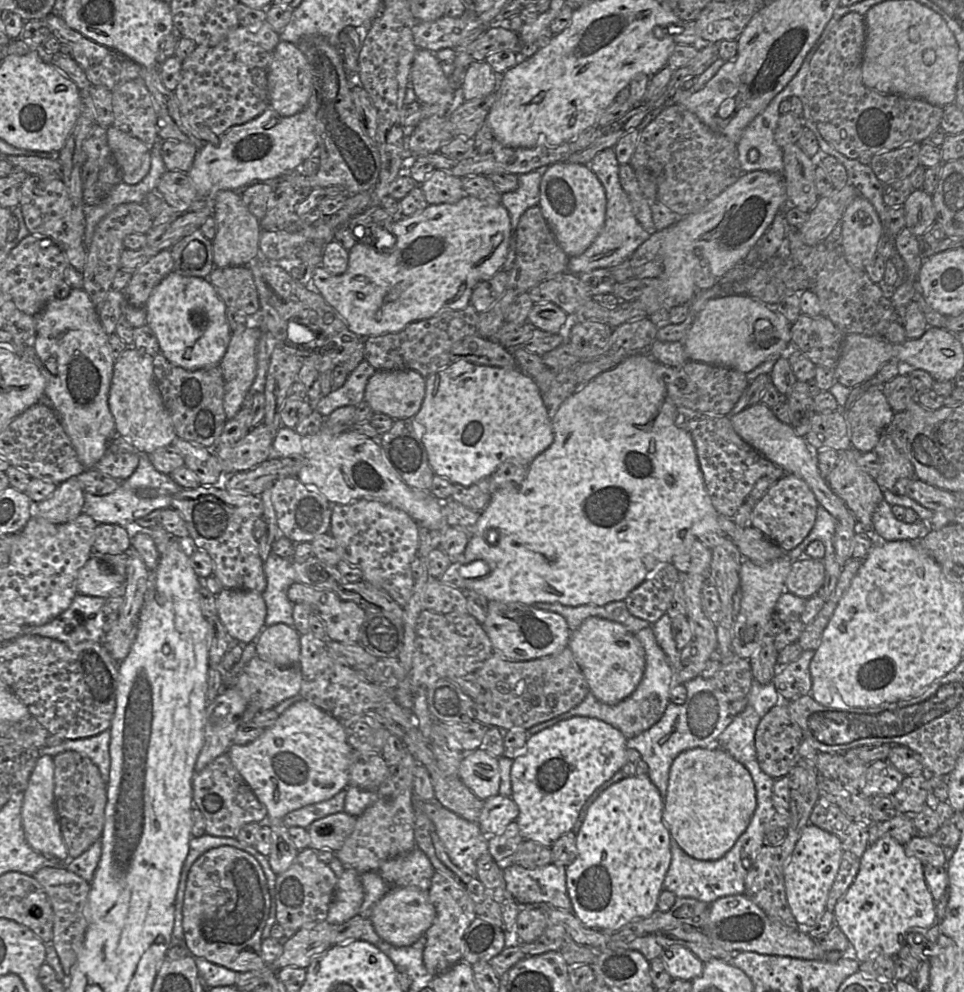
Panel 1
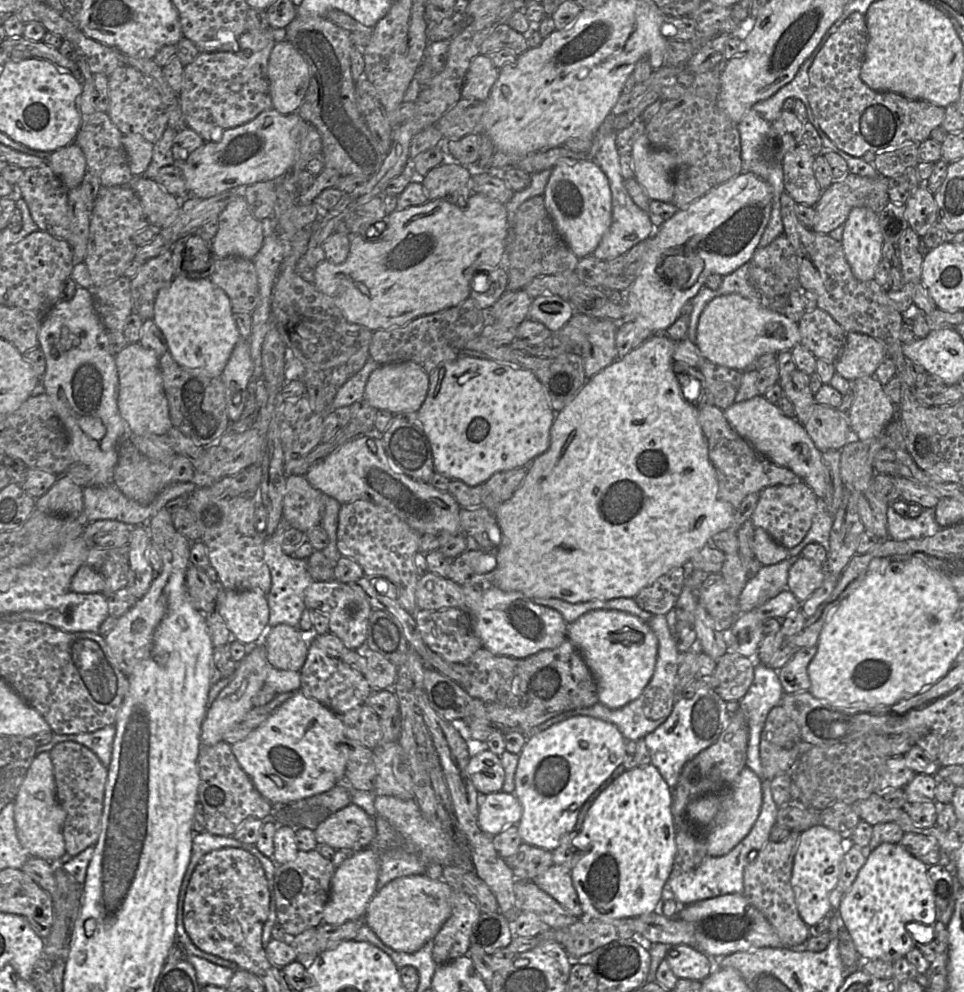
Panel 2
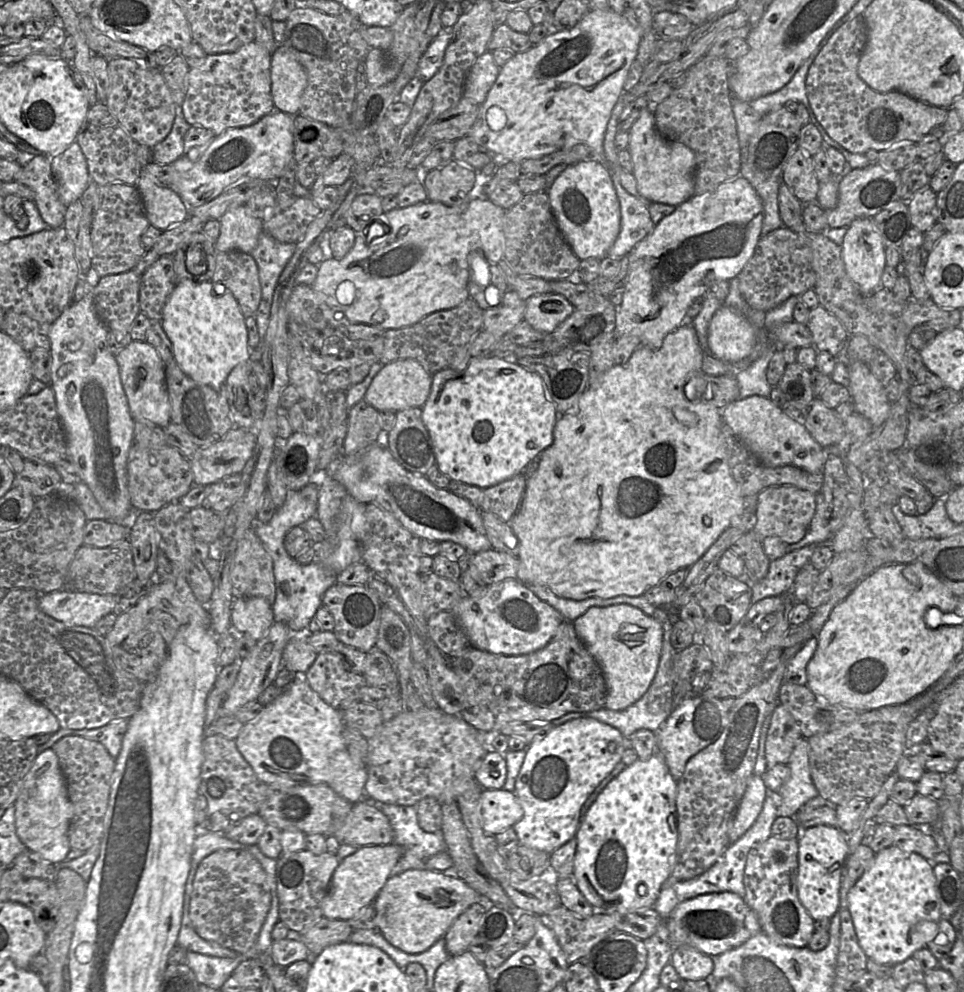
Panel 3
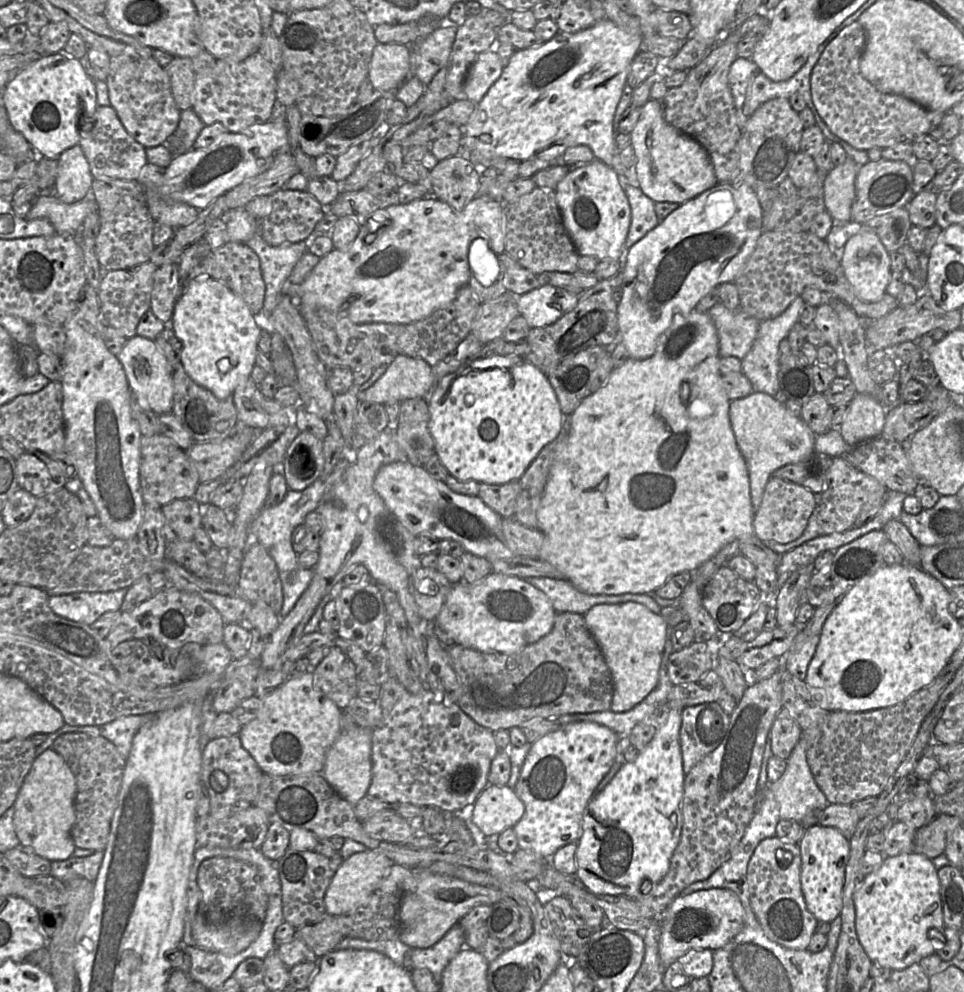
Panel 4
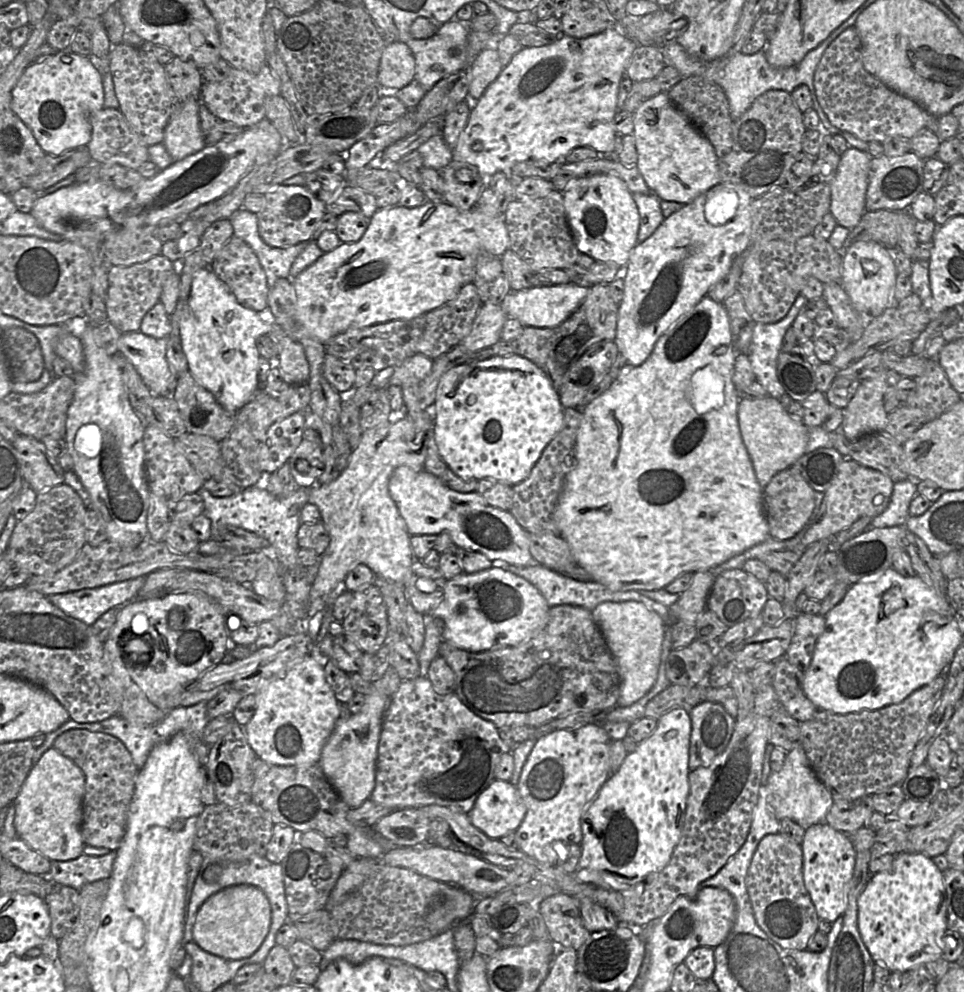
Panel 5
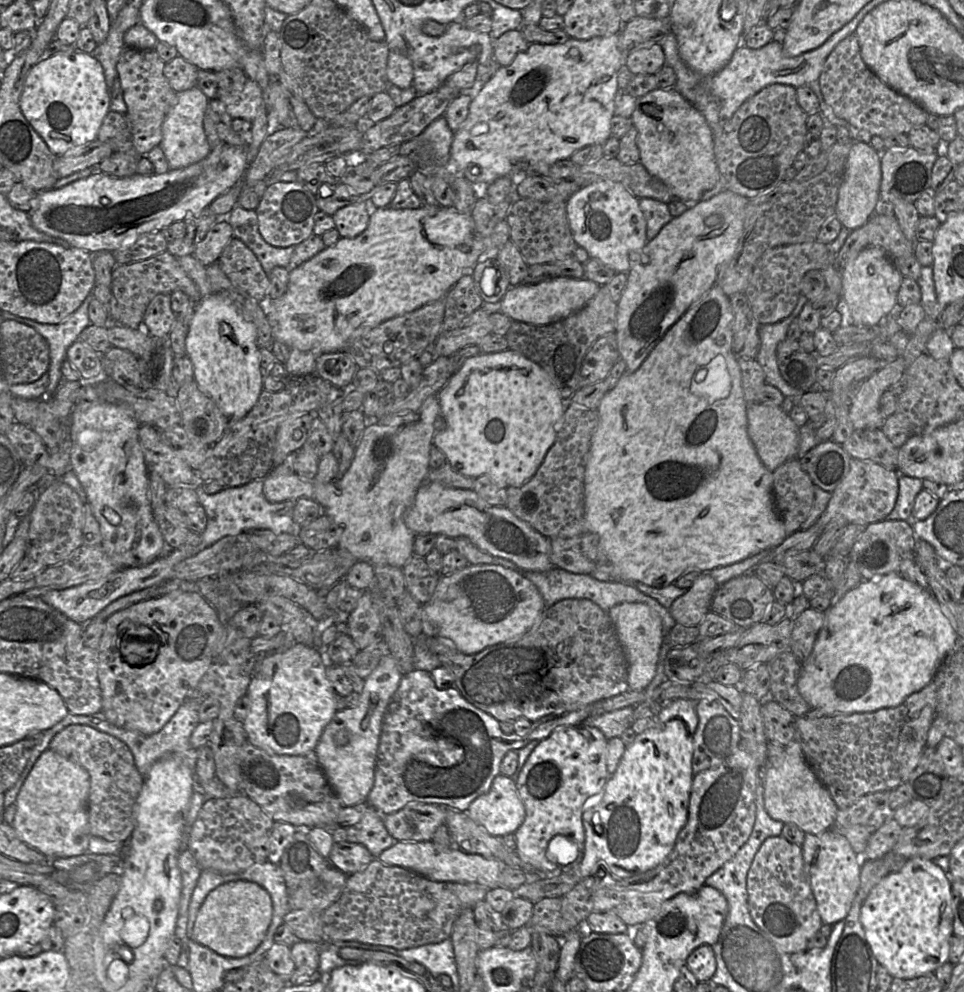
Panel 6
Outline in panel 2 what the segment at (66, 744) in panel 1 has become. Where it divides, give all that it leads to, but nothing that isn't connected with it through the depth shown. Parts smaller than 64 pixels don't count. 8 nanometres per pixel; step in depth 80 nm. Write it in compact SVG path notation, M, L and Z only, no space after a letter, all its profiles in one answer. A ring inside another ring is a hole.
M108 725L95 732L84 732L78 734L55 734L49 744L38 747L37 753L51 752L51 750L59 743L65 741L77 742L91 751L93 751L100 759L105 767L109 767L112 757L113 740L115 737L115 725Z

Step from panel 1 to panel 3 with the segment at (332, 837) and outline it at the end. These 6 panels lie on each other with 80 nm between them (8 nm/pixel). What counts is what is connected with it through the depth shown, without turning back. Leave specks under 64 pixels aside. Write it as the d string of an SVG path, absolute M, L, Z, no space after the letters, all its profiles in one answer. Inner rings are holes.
M366 799L353 804L342 826L334 832L333 836L340 844L360 848L393 843L393 829L388 817L373 800Z

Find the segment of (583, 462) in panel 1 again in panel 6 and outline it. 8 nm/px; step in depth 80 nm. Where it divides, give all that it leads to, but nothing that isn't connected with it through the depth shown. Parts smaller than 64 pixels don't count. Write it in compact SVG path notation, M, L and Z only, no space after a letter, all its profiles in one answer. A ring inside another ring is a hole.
M715 285L706 293L704 293L699 300L697 300L683 316L664 334L663 338L658 342L655 348L651 351L649 356L643 362L641 367L632 374L626 374L619 381L617 386L610 390L601 401L597 408L599 416L599 425L595 433L590 457L587 464L584 488L583 508L585 520L587 522L587 530L596 533L603 542L603 548L613 564L620 570L622 578L630 582L643 583L652 587L664 587L675 582L679 577L692 571L696 572L710 572L711 570L727 565L731 565L746 558L753 556L764 550L772 550L779 546L788 536L784 524L777 514L771 496L771 479L772 474L761 463L756 451L747 434L747 415L746 408L747 402L744 399L742 386L741 386L741 373L737 362L737 357L733 352L733 330L732 324L734 320L733 311L729 302L729 297L724 294L723 290Z

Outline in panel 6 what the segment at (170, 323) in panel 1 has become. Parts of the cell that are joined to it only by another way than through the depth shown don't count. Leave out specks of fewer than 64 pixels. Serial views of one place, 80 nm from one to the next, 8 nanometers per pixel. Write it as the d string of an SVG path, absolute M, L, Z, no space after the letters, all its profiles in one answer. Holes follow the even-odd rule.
M193 254L177 259L201 293L186 338L187 355L193 364L194 379L230 420L241 419L255 406L264 389L256 327L244 319L229 298L212 291L206 266Z

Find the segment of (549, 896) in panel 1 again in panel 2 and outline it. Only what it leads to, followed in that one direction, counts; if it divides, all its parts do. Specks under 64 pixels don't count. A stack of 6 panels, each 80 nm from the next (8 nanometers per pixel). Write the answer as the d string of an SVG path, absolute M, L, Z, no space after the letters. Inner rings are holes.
M552 865L532 881L570 914L577 918L583 916L580 901L568 869Z

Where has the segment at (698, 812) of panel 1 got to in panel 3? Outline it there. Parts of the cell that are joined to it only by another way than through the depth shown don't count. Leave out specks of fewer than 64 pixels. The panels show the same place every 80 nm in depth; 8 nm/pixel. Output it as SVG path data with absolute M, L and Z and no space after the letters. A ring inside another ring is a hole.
M752 775L728 829L730 844L735 843L754 824L762 810L767 788L762 777Z

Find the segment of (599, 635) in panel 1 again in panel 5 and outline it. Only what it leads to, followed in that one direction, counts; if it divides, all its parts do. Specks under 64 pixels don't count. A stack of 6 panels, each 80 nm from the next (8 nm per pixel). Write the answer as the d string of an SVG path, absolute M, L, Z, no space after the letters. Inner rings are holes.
M637 601L603 602L591 612L620 674L617 706L631 706L646 695L657 680L666 625L658 613Z

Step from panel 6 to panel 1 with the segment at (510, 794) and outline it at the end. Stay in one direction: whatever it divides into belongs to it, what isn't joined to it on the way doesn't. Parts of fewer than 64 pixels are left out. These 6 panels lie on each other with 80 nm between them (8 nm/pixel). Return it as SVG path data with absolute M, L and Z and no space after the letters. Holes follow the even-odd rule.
M498 794L484 801L479 818L480 829L486 836L500 833L519 815L519 807L511 798Z

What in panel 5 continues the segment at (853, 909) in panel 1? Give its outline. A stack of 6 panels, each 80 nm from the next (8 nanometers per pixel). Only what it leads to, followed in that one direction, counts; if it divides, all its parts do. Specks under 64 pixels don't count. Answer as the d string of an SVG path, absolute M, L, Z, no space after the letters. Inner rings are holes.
M922 853L895 855L889 870L872 875L858 898L858 929L873 960L891 972L904 972L943 955L942 937L947 930L947 907L943 872Z

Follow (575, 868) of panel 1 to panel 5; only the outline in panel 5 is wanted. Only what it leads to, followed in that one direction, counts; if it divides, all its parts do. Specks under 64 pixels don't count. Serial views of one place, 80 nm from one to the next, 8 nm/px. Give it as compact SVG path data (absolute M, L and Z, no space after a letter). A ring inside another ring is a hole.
M673 708L657 721L655 731L637 743L634 752L626 755L619 769L604 783L595 799L582 815L581 857L573 876L584 883L620 891L643 880L648 874L661 871L670 861L685 823L689 794L689 746L691 718L685 708Z

